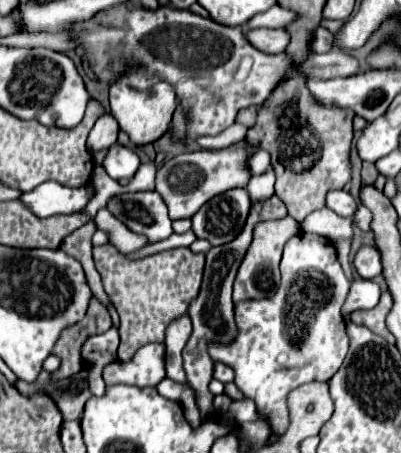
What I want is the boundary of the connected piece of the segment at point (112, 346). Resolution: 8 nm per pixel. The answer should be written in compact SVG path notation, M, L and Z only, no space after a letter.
M110 328L100 336L88 336L82 344L82 356L88 370L88 388L94 396L104 394L104 380L102 368L116 360L118 348L118 328Z

